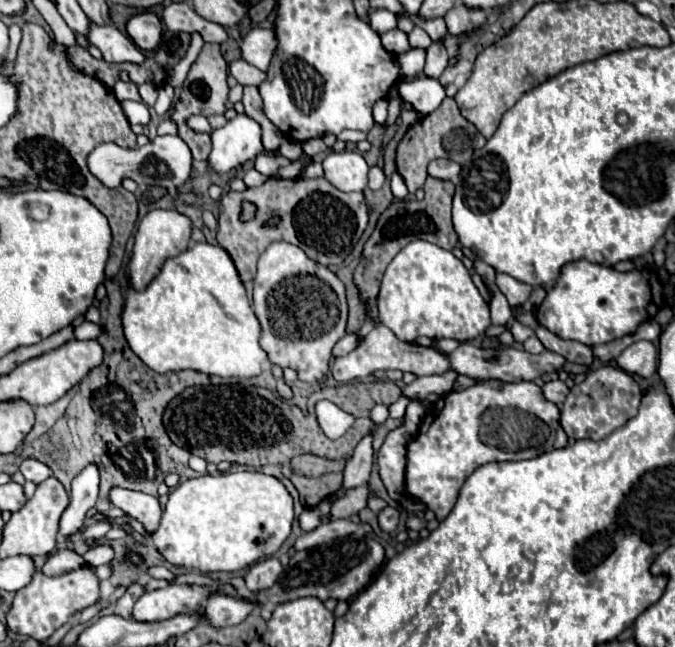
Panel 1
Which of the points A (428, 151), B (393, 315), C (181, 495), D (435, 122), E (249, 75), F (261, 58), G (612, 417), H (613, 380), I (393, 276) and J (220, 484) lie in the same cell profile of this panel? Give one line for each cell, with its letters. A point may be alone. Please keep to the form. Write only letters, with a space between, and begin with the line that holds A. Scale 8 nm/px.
A D
B I
C J
E
F
G H

